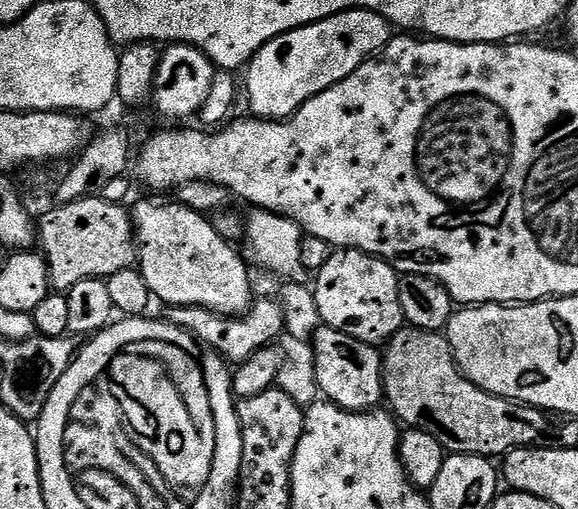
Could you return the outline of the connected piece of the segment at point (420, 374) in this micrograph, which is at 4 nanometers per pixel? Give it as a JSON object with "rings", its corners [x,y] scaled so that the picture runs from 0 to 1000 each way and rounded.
{"rings":[[[690,646],[663,688],[661,715],[670,802],[701,837],[751,855],[777,892],[818,890],[824,898],[865,902],[886,882],[934,878],[953,868],[950,821],[936,806],[858,780],[829,764],[796,731],[766,652]]]}

